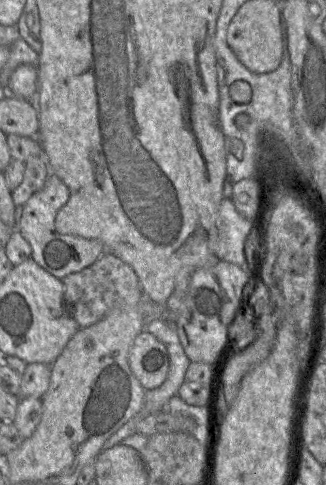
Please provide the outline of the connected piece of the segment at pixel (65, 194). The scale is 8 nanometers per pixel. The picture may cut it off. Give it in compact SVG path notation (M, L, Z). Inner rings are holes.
M50 174L44 187L32 195L24 204L22 216L16 229L32 248L31 258L44 270L58 279L79 272L93 264L106 252L97 239L86 239L76 235L61 234L55 229L57 212L68 202L70 191L55 174Z

